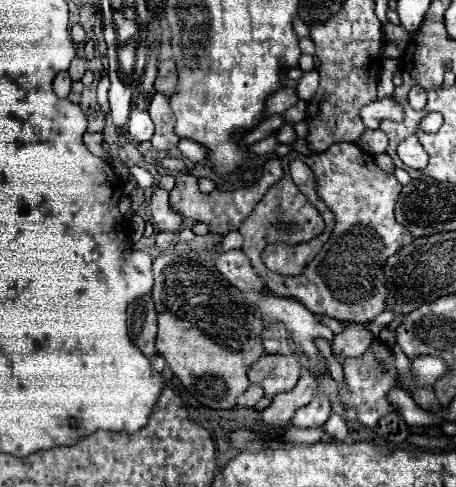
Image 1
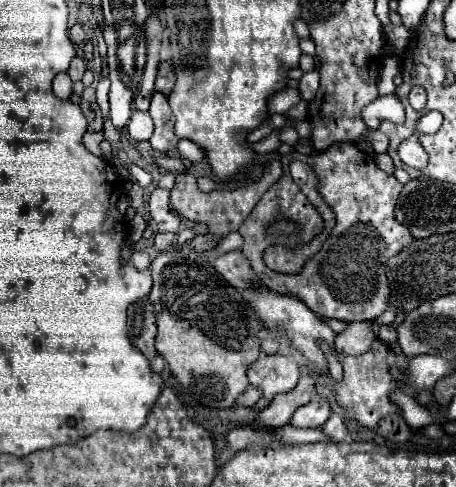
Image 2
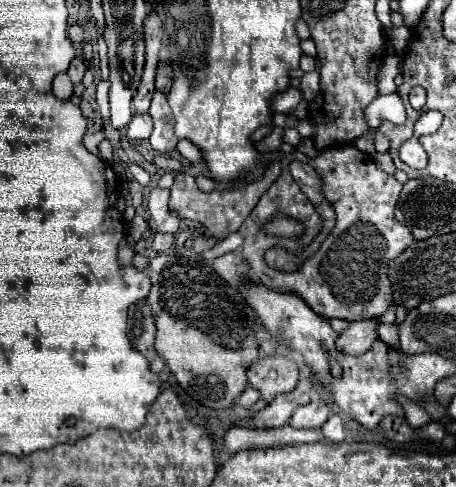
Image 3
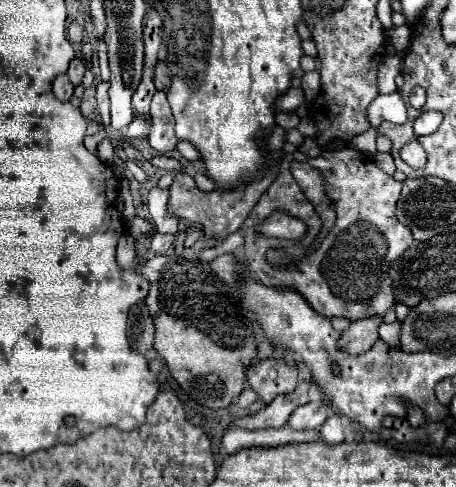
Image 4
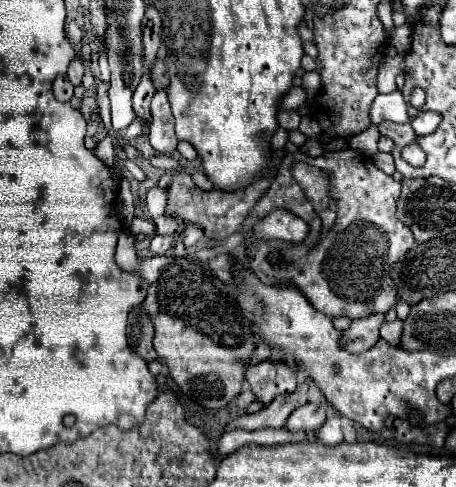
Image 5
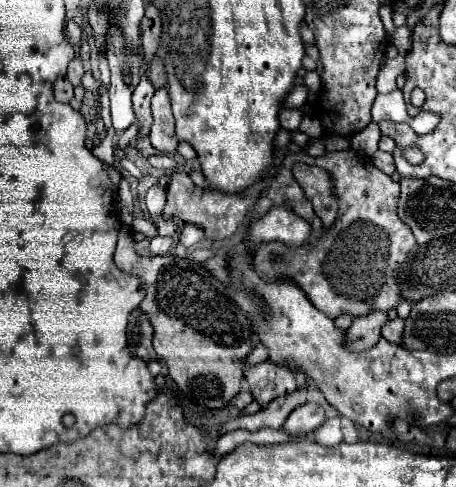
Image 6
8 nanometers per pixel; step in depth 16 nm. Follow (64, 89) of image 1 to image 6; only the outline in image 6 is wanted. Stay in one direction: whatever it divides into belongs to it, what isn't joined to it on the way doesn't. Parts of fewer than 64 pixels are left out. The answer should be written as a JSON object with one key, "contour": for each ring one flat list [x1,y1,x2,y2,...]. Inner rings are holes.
{"contour":[[60,76,56,82,54,82,54,96,58,102,70,102,72,98,72,84,68,84,68,80,64,76]]}

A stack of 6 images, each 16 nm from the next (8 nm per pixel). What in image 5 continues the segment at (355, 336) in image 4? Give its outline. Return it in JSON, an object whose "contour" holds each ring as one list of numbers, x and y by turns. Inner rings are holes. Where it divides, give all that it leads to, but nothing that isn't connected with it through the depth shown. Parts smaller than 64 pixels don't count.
{"contour":[[384,314,366,316,364,320,354,320,350,324,350,328,342,332,340,346,352,354,366,352,368,348,372,348,378,342,378,338,380,338,378,330,382,324,384,324]]}

